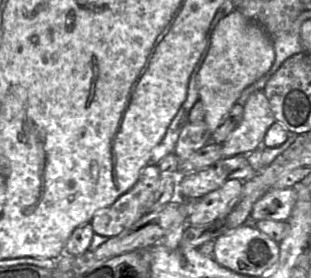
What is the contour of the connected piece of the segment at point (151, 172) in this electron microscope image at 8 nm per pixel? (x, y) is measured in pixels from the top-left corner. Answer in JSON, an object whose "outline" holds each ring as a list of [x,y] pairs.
{"outline":[[[150,162],[129,191],[92,218],[91,225],[94,232],[110,238],[137,222],[149,211],[160,179],[161,171],[158,165]]]}

